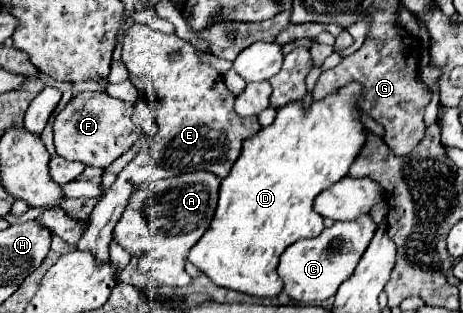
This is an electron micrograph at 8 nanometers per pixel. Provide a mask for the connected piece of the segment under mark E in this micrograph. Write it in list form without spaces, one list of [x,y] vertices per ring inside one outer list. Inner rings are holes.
[[[133,23],[123,35],[123,63],[133,75],[145,75],[151,81],[147,101],[157,113],[159,133],[151,137],[149,147],[139,149],[135,159],[117,175],[117,181],[99,197],[77,249],[89,251],[99,263],[109,261],[109,243],[113,229],[121,219],[125,203],[133,189],[145,181],[157,181],[189,171],[211,171],[225,179],[241,155],[243,141],[253,137],[261,127],[257,117],[245,119],[235,113],[235,97],[227,89],[223,77],[207,63],[203,63],[193,45],[181,41],[177,35],[163,35],[149,25]],[[179,51],[179,55],[171,55]]]

